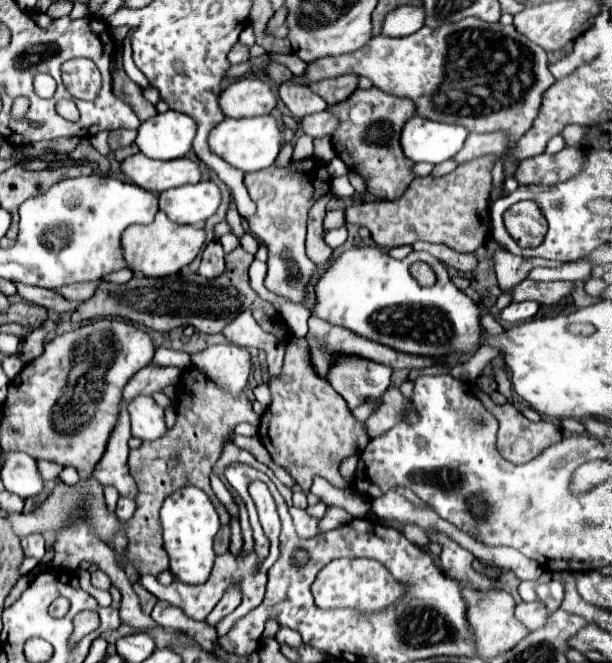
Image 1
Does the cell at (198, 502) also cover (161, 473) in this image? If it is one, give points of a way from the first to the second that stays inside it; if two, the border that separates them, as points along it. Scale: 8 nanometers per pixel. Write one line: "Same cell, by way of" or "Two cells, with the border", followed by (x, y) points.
Two cells, with the border (164, 545), (160, 511), (163, 507), (163, 502), (171, 494), (186, 487), (197, 487), (203, 490), (212, 502)

